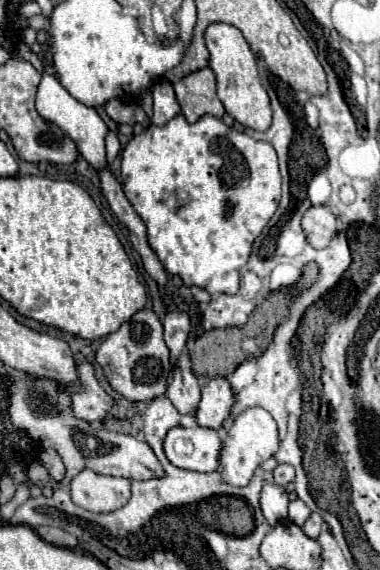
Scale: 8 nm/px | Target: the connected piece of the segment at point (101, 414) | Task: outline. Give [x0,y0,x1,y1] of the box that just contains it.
[72,360,112,422]

